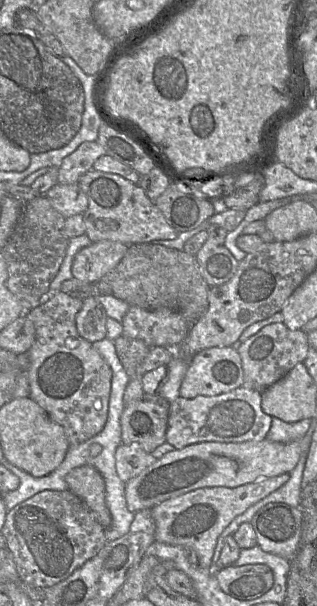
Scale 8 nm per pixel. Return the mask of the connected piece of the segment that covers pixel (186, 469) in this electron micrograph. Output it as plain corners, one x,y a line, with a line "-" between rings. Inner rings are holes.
267,439
247,442
199,442
182,449
174,449
125,483
127,509
136,513
198,488
234,488
263,478
290,473
301,455
299,441
280,443

